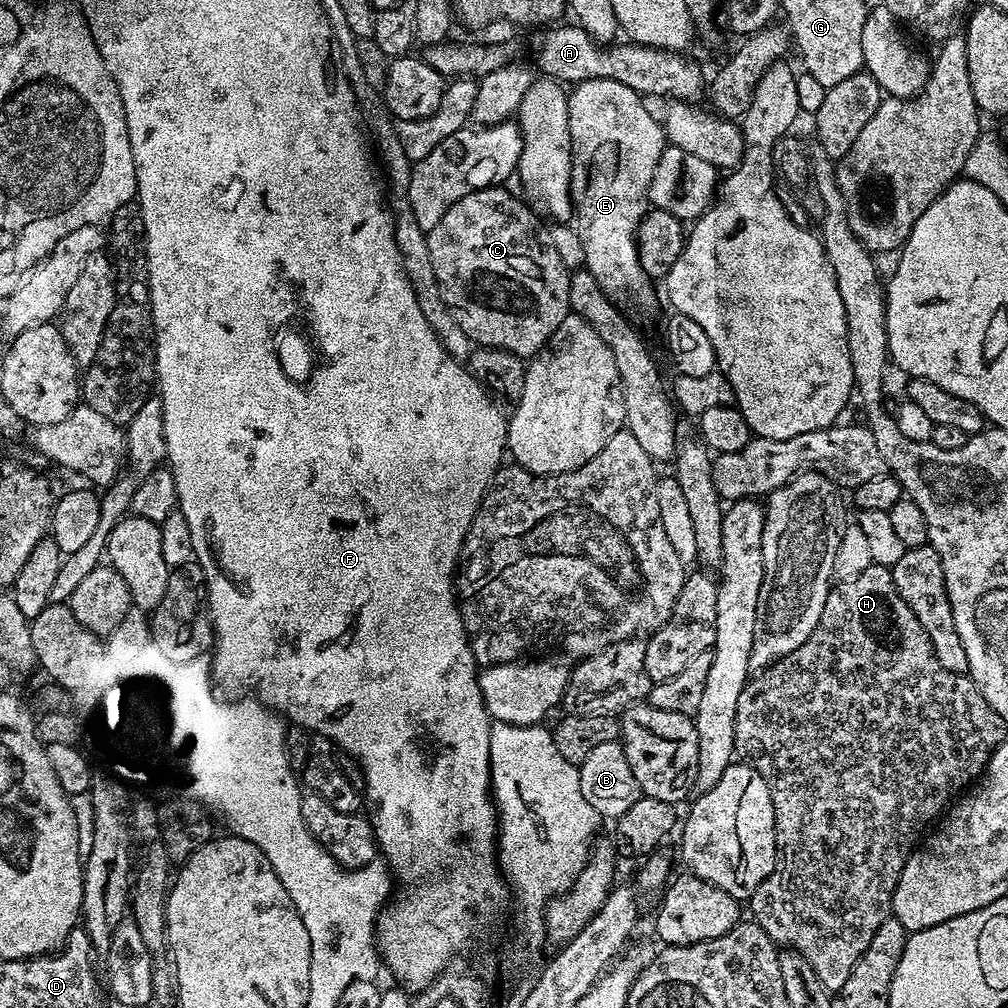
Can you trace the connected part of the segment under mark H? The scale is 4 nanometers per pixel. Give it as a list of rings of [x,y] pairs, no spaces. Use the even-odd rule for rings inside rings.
[[[872,564],[862,574],[840,583],[833,587],[826,598],[820,625],[814,630],[814,634],[810,634],[805,644],[798,646],[798,666],[794,668],[794,674],[790,678],[792,682],[804,682],[804,692],[796,696],[796,690],[792,690],[792,704],[788,708],[790,722],[782,726],[782,730],[778,730],[776,736],[776,744],[782,746],[776,746],[778,750],[770,752],[764,764],[764,768],[768,772],[774,772],[774,776],[778,778],[778,788],[770,786],[770,790],[776,810],[778,860],[782,866],[777,866],[758,886],[758,890],[754,890],[750,898],[751,919],[759,924],[762,930],[766,930],[773,944],[792,949],[802,958],[806,958],[813,967],[814,974],[821,980],[822,986],[831,994],[840,993],[842,986],[846,986],[846,978],[850,978],[854,962],[862,958],[866,946],[870,946],[870,938],[874,938],[874,933],[878,931],[878,926],[882,926],[882,922],[886,922],[892,916],[892,899],[898,886],[898,878],[918,841],[925,835],[924,827],[932,819],[935,821],[953,803],[954,797],[960,794],[955,792],[962,791],[964,787],[967,789],[987,769],[988,759],[992,757],[997,746],[1006,740],[1006,725],[1002,718],[998,718],[990,702],[982,698],[971,676],[954,674],[946,670],[942,662],[938,662],[936,648],[926,634],[922,622],[918,622],[918,618],[914,618],[914,610],[910,610],[910,606],[902,602],[902,594],[898,594],[898,586],[894,584],[889,565]]]

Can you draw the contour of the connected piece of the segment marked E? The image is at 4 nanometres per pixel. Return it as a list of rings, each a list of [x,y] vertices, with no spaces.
[[[598,77],[577,83],[571,89],[568,109],[571,110],[572,140],[572,202],[574,225],[580,248],[584,251],[583,267],[602,286],[602,290],[617,305],[624,306],[629,300],[640,308],[652,304],[652,284],[640,261],[636,245],[636,229],[650,210],[648,191],[654,178],[658,160],[666,147],[663,123],[647,108],[645,97],[620,81]]]

